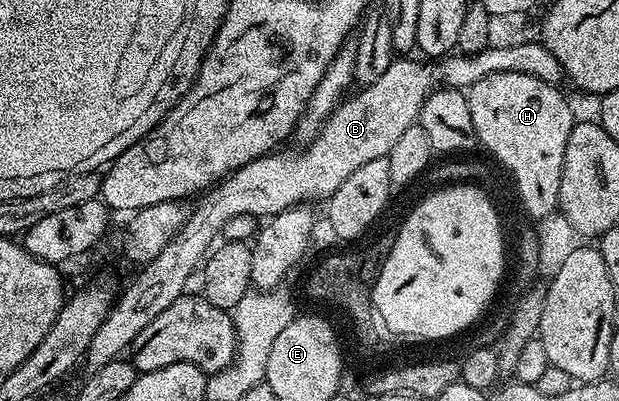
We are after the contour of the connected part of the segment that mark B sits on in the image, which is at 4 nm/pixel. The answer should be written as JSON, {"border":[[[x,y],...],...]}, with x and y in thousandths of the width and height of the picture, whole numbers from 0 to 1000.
{"border":[[[871,100],[840,102],[835,112],[800,112],[771,132],[737,127],[722,142],[698,147],[690,157],[683,150],[679,155],[659,152],[666,147],[637,147],[609,202],[586,214],[580,224],[583,232],[570,229],[567,239],[543,264],[543,274],[532,287],[517,319],[515,337],[507,349],[496,354],[486,369],[491,374],[480,392],[470,392],[465,382],[452,382],[459,377],[441,377],[430,392],[418,392],[397,406],[389,421],[378,424],[360,451],[344,461],[315,504],[318,511],[307,521],[299,539],[297,564],[281,586],[281,596],[275,596],[275,606],[268,606],[268,616],[262,616],[262,626],[255,626],[255,636],[249,636],[249,646],[231,663],[221,678],[226,683],[189,738],[174,791],[165,796],[165,815],[158,815],[158,830],[152,835],[152,845],[145,845],[145,865],[139,883],[141,918],[150,923],[158,915],[171,915],[171,905],[189,898],[199,883],[194,880],[199,870],[200,878],[212,873],[213,850],[223,835],[223,825],[229,825],[229,815],[236,815],[236,805],[255,796],[255,786],[262,786],[262,776],[268,776],[268,766],[275,766],[275,756],[299,738],[302,721],[297,718],[302,716],[310,678],[315,671],[318,678],[325,668],[333,633],[355,591],[359,566],[365,566],[365,554],[378,546],[378,536],[410,536],[415,546],[436,544],[444,531],[475,521],[493,506],[504,506],[498,501],[511,501],[515,491],[519,496],[536,491],[540,476],[546,476],[546,466],[553,466],[553,456],[559,456],[559,446],[565,446],[565,436],[572,436],[572,426],[578,426],[578,416],[585,416],[585,406],[598,406],[598,397],[625,392],[627,379],[637,367],[637,357],[643,357],[643,344],[656,329],[656,317],[674,309],[682,257],[688,257],[691,239],[703,232],[706,222],[716,217],[754,227],[766,207],[772,207],[772,197],[785,197],[785,187],[800,182],[863,187],[863,197],[876,197],[876,207],[889,207],[897,214],[906,209],[905,160]]]}

